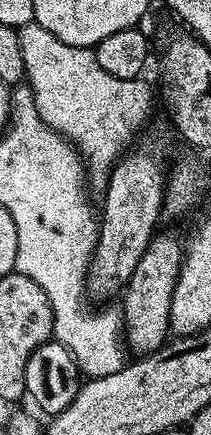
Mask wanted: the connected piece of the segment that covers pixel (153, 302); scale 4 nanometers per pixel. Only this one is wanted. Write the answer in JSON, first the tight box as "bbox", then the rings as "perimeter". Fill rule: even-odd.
{"bbox":[121,234,185,356],"perimeter":[[[156,234],[141,261],[137,261],[137,269],[133,269],[133,277],[129,277],[127,286],[121,292],[123,307],[123,330],[125,343],[136,352],[136,356],[154,355],[158,347],[168,342],[171,331],[171,302],[173,289],[177,285],[179,270],[183,268],[185,254],[184,240],[179,240],[175,235]]]}

